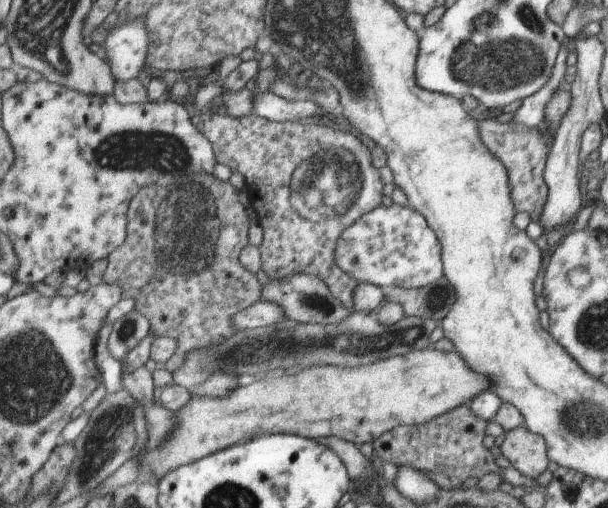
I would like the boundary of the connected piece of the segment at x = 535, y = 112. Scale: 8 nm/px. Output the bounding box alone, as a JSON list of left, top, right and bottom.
[512,43,566,129]

